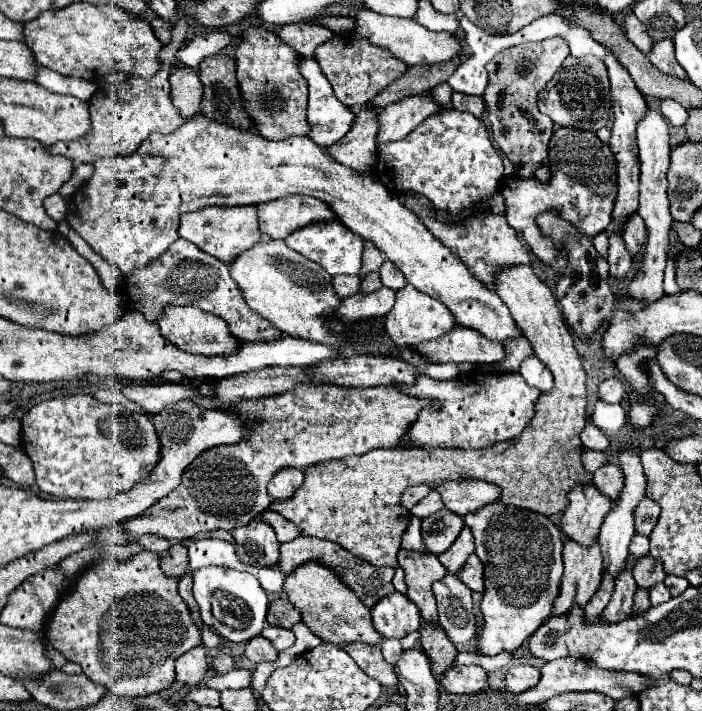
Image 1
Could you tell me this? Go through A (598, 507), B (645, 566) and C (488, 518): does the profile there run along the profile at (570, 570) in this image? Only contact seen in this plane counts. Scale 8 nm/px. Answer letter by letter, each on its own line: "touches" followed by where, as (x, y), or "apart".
A: touches (581, 545)
B: apart
C: touches (559, 580)

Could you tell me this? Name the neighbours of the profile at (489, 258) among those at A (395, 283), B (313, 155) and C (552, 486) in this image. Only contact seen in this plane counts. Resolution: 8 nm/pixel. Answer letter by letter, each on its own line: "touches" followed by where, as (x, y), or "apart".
A: apart
B: touches (458, 257)
C: touches (505, 266)

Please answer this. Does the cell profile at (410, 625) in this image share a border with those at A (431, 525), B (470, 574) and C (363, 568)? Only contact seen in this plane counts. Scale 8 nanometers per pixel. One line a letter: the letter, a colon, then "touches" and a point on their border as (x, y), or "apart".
A: apart
B: apart
C: touches (381, 598)

